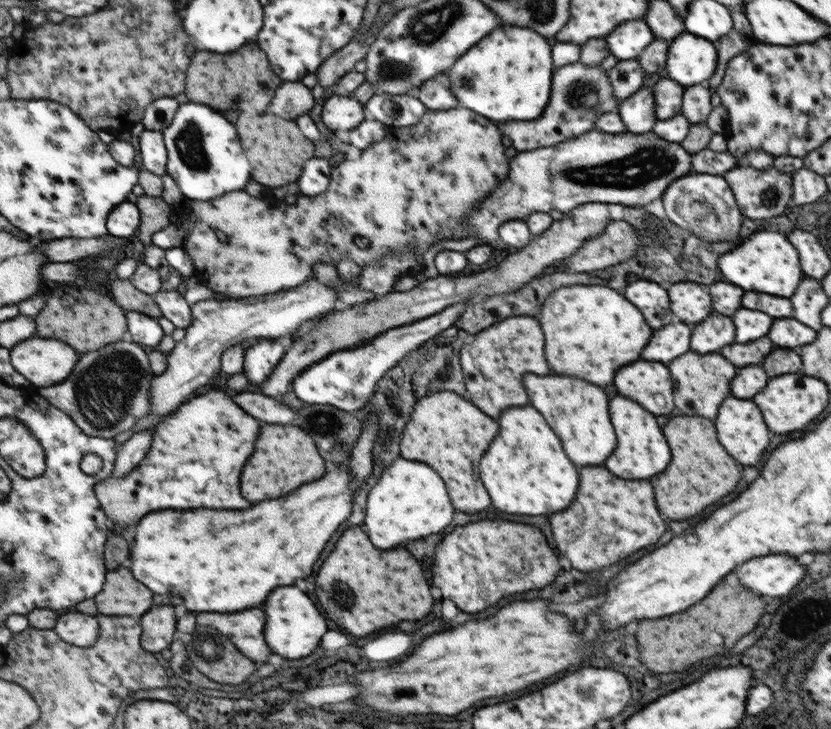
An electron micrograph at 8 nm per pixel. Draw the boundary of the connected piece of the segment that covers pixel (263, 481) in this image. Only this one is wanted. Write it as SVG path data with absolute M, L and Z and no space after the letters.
M266 424L258 436L258 452L254 452L254 460L246 464L246 476L242 476L242 492L246 492L246 500L268 500L284 496L304 482L318 480L324 474L324 460L318 454L314 440L296 426L276 426Z

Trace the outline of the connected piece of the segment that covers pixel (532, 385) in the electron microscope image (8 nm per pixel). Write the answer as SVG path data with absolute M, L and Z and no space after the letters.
M524 376L524 388L530 404L546 418L550 428L562 440L566 456L576 466L602 464L616 448L616 434L608 414L608 396L594 384L566 376Z

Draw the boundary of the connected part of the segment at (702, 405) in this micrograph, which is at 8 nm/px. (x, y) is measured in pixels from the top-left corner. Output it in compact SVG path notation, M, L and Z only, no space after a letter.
M686 352L678 360L672 360L668 364L672 380L674 380L674 402L676 408L682 410L684 414L698 414L704 418L714 420L718 414L718 408L722 400L730 396L730 380L736 376L736 366L730 364L726 358L720 354L696 354L696 352Z

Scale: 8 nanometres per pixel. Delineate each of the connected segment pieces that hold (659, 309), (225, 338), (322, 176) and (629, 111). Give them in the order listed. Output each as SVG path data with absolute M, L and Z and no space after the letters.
M638 280L638 282L628 284L624 296L636 308L642 310L650 328L658 330L672 322L672 312L668 306L668 292L660 284L654 284L648 280Z
M311 278L298 288L281 290L274 294L251 296L240 299L206 299L191 306L192 322L186 335L178 341L174 348L166 354L168 367L152 380L152 414L164 417L173 414L181 404L195 396L200 386L208 384L216 374L221 373L220 360L223 353L234 345L240 345L247 338L283 339L307 320L328 313L338 307L337 290L339 286L331 286Z
M312 158L312 160L308 160L306 168L302 170L300 180L297 180L300 193L306 199L309 199L326 192L330 184L332 169L328 158Z
M642 86L632 96L625 98L617 110L626 130L636 134L653 131L657 116L655 113L655 98L651 86Z

